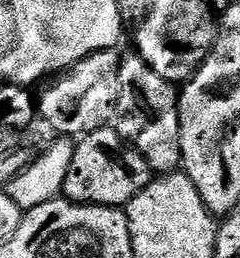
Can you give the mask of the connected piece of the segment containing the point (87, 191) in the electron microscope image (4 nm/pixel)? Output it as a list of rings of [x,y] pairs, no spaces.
[[[109,125],[83,136],[75,144],[62,195],[71,203],[124,209],[133,197],[152,183],[153,178],[154,172],[146,157],[127,146],[115,126]]]

